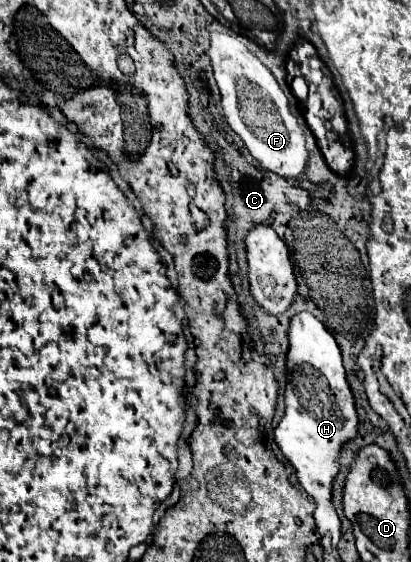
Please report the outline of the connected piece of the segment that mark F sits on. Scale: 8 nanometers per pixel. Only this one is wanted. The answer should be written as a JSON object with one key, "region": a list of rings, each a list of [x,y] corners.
{"region":[[[211,33],[211,65],[223,97],[223,111],[231,129],[245,141],[249,153],[281,177],[297,177],[307,163],[305,137],[297,119],[289,111],[289,101],[275,81],[273,73],[247,49],[237,35]]]}

